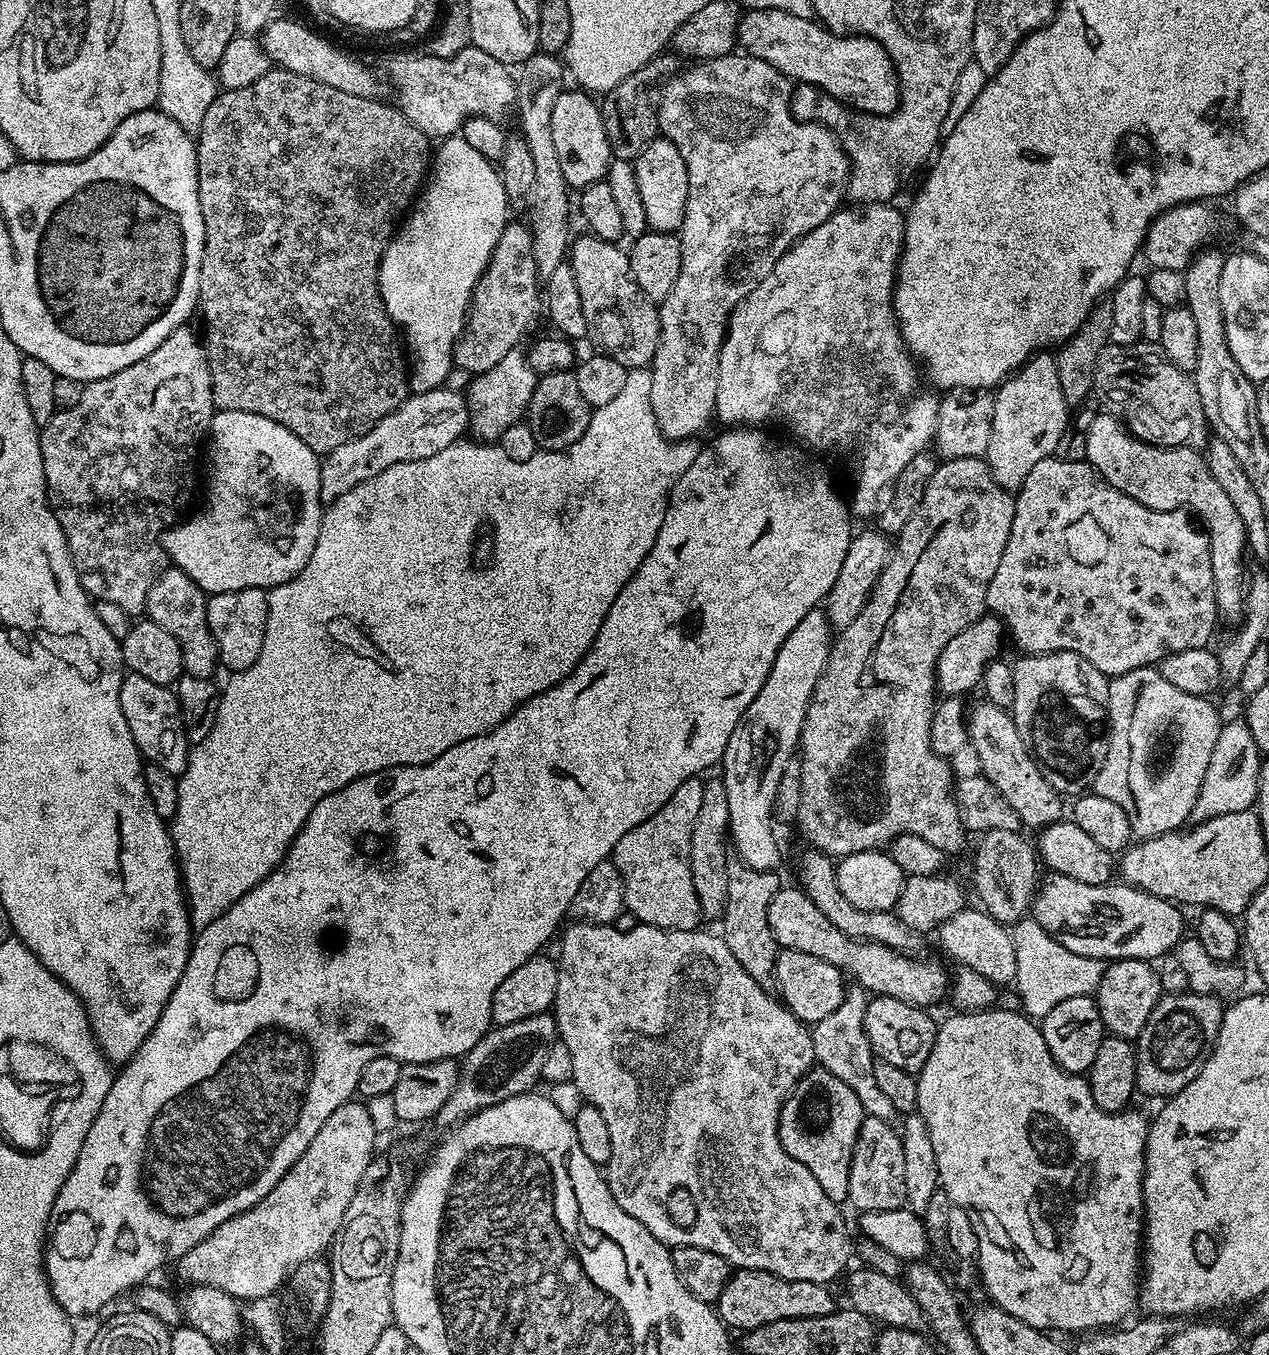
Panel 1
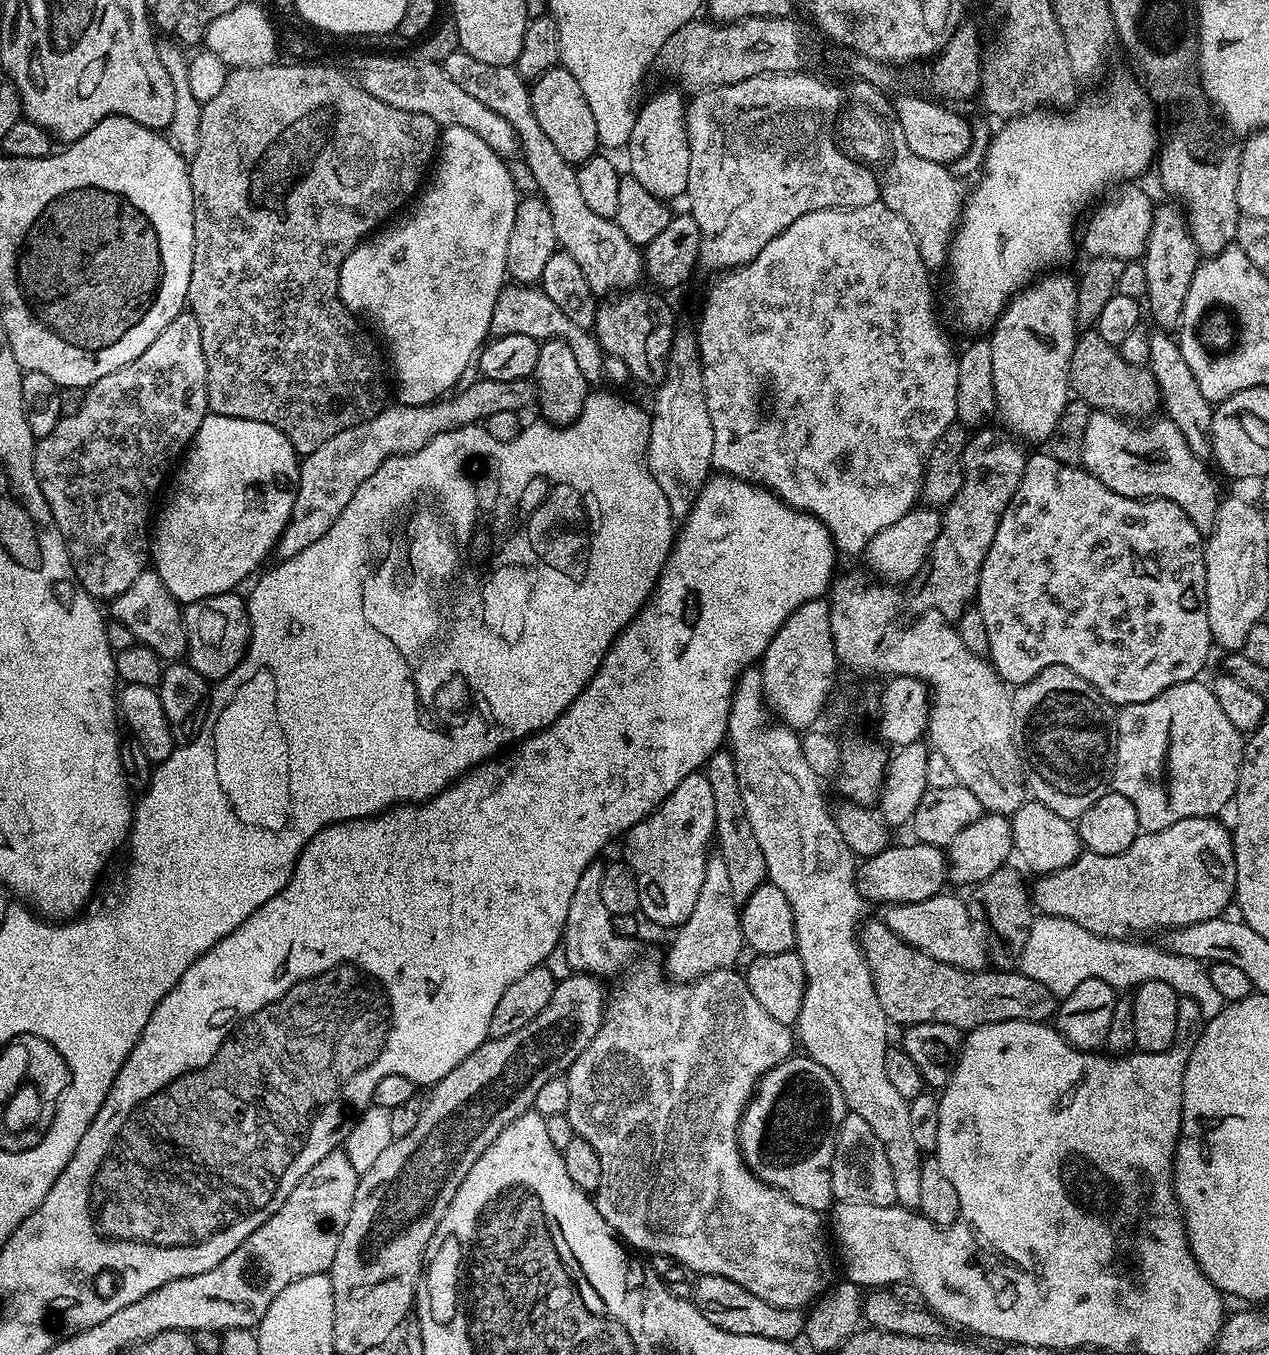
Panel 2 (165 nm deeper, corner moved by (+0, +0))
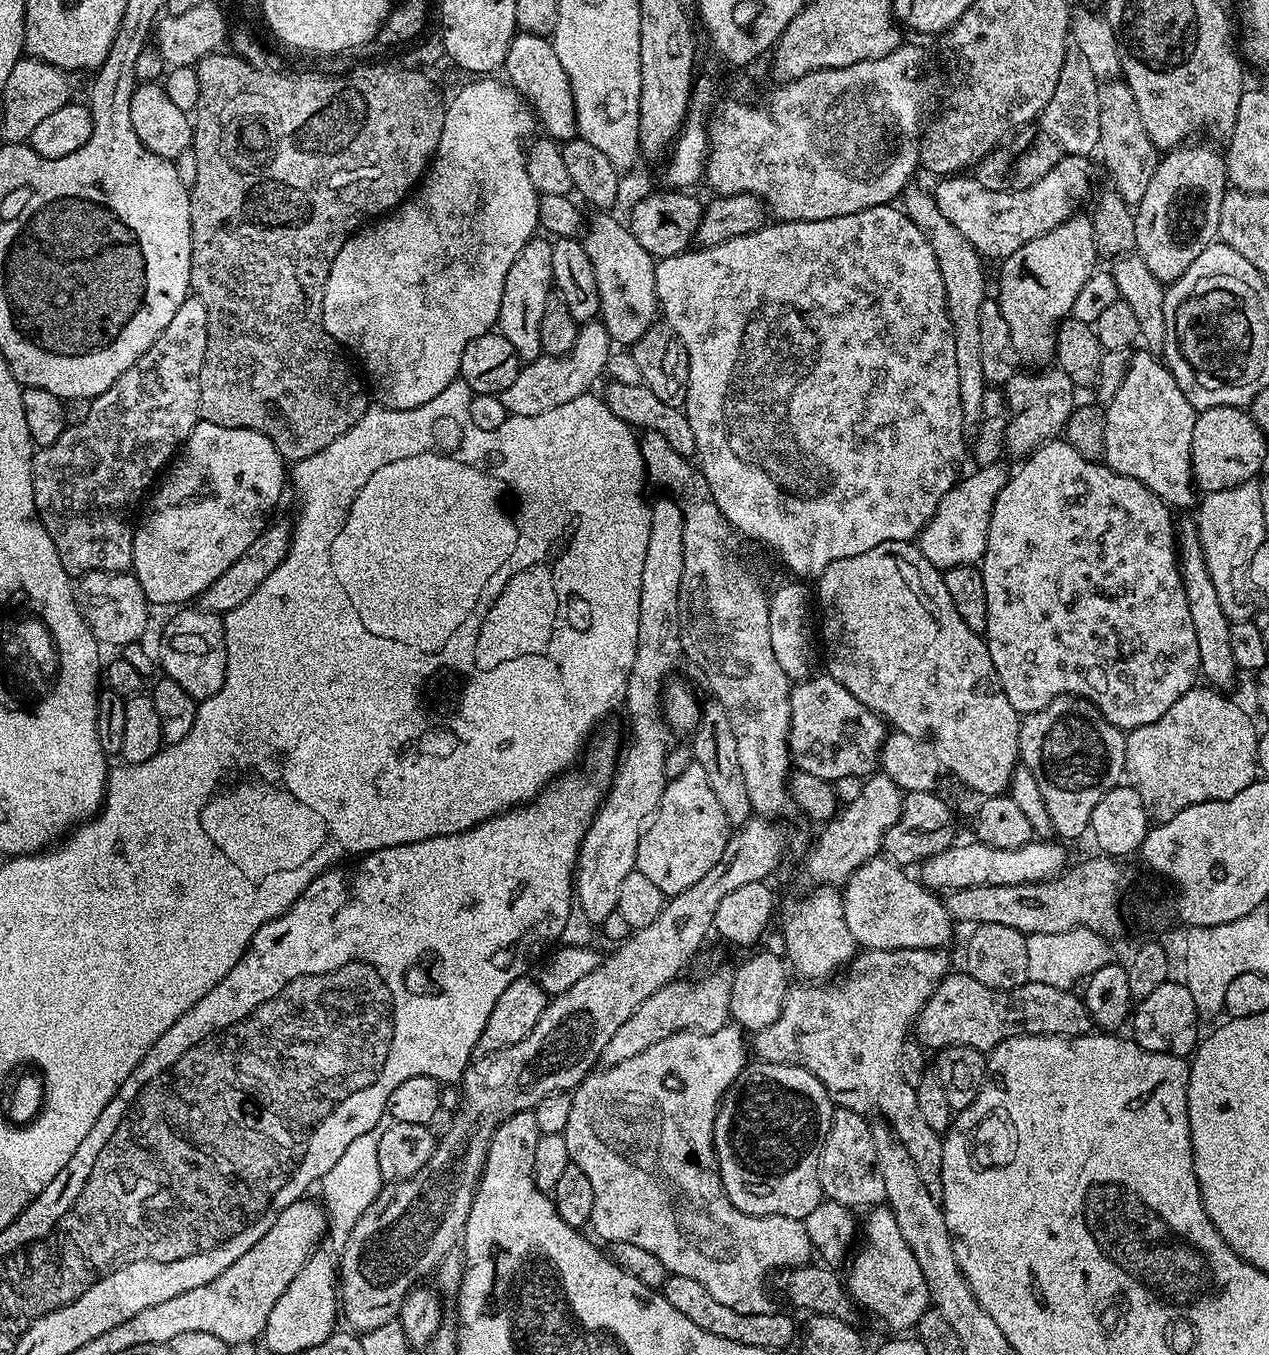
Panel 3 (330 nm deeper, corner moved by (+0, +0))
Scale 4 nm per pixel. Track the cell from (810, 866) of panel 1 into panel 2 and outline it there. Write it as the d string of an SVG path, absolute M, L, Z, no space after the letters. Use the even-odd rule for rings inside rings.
M876 918L859 929L860 949L868 963L868 969L874 982L874 990L878 994L878 1002L882 1002L882 1010L893 1025L907 1026L922 1022L942 1022L961 1030L981 1028L984 1024L994 1022L1010 1022L1011 1020L1039 1020L1048 1022L1055 1017L1058 998L1042 982L1034 982L1025 972L1019 970L981 970L967 972L956 968L953 964L938 962L930 958L922 950L910 946L898 934L894 934L884 924L883 919Z

